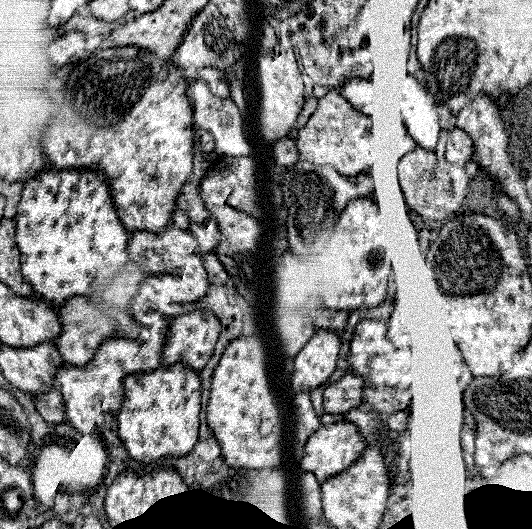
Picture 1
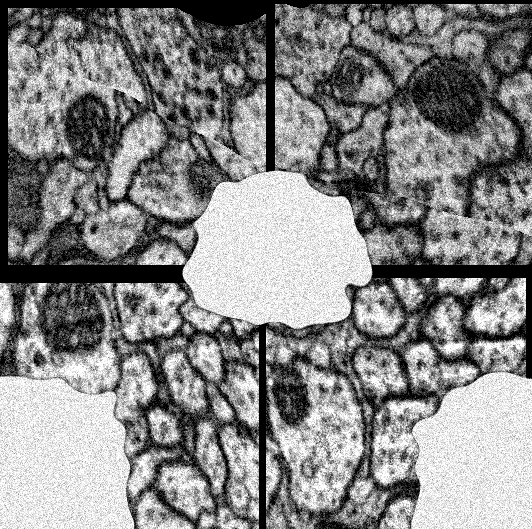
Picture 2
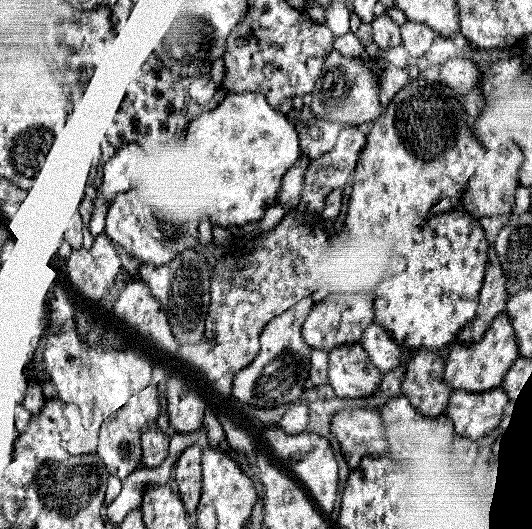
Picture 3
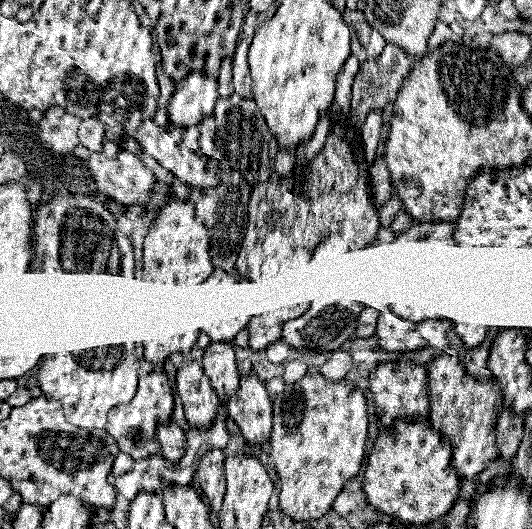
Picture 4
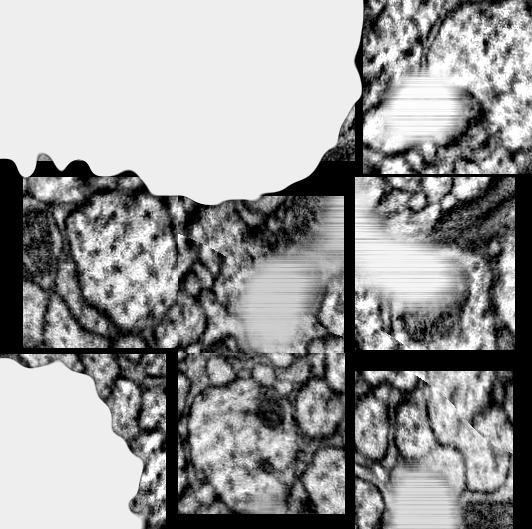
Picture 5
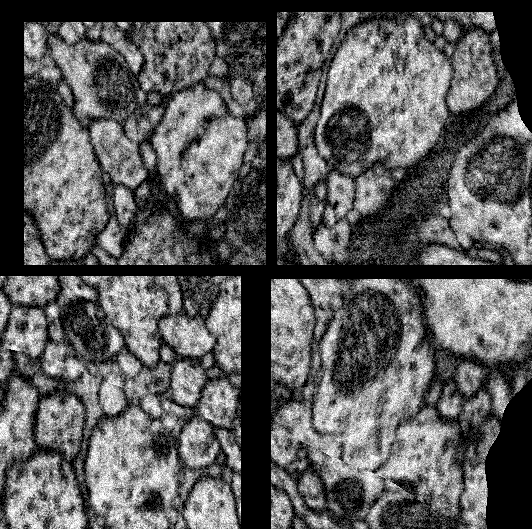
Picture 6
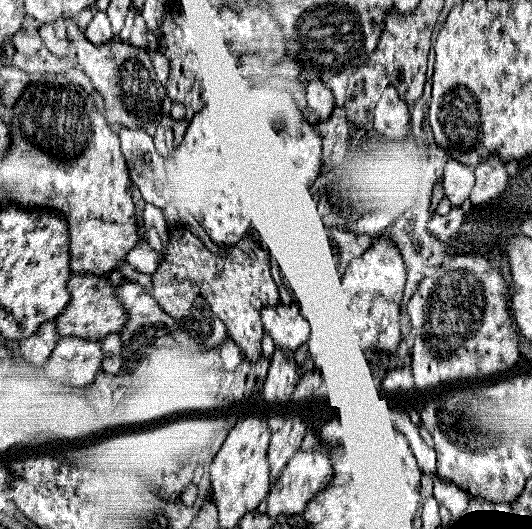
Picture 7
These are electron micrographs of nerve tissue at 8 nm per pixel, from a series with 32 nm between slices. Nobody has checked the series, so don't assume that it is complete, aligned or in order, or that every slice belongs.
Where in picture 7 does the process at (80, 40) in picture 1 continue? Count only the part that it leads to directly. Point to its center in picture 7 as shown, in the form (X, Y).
(6, 83)

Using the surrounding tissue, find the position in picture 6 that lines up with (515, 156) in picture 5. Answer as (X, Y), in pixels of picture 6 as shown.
(393, 173)

